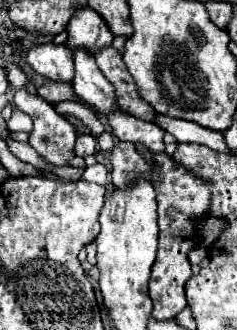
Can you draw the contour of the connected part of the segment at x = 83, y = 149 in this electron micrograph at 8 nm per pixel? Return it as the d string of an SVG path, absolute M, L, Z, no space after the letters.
M79 135L77 137L77 155L81 155L81 157L93 155L95 147L97 147L95 137L91 137L91 135Z

